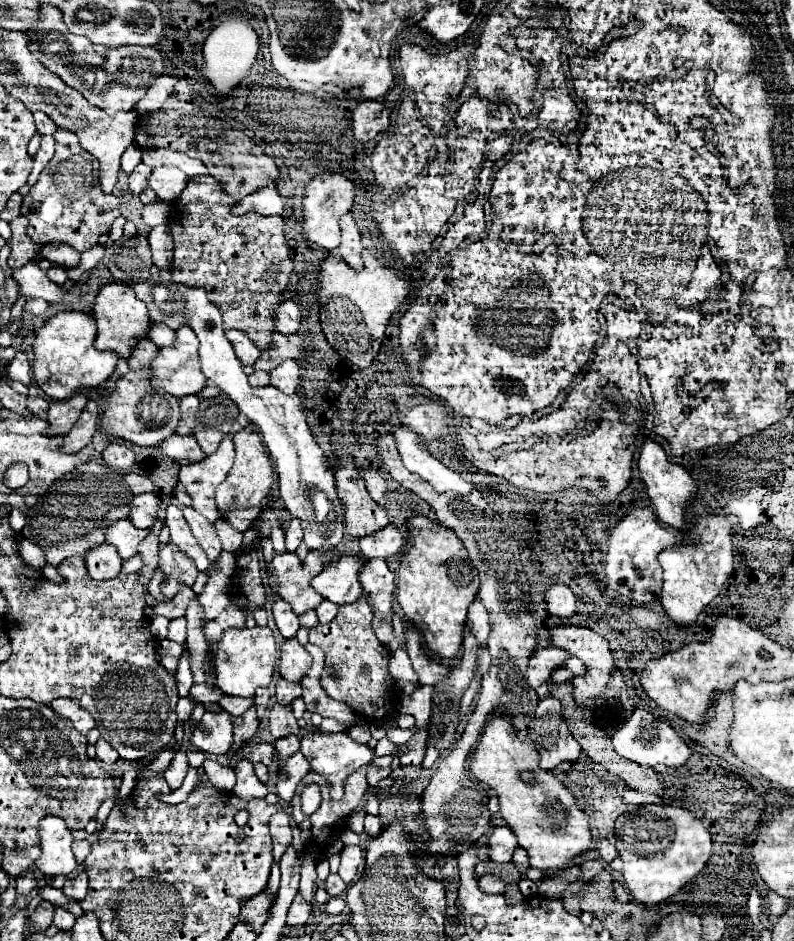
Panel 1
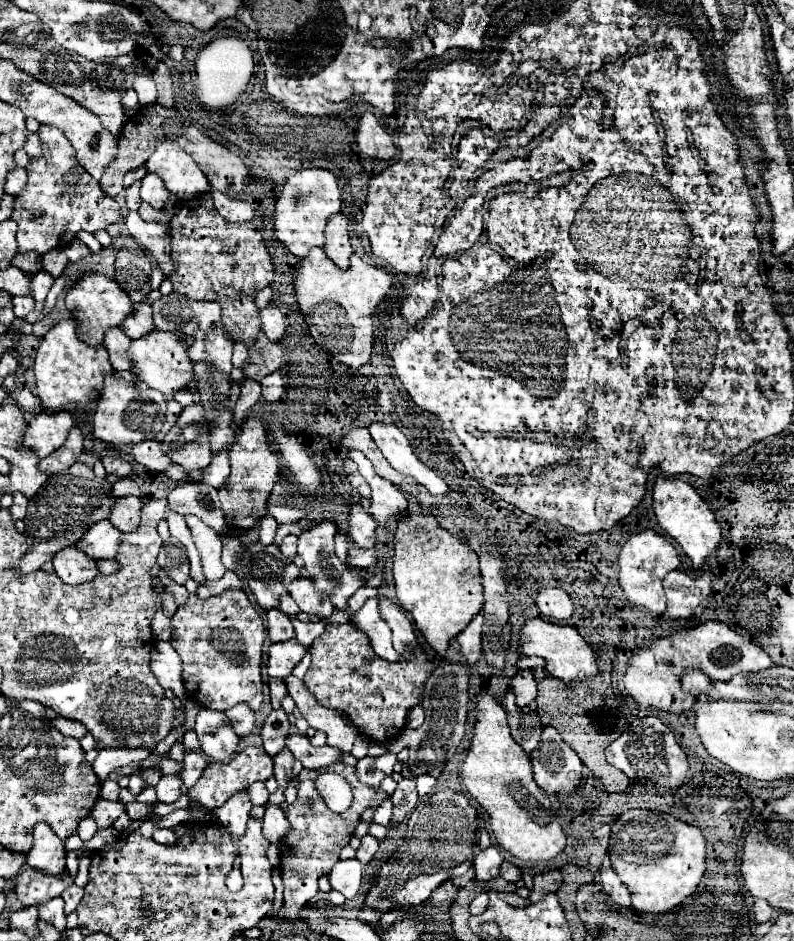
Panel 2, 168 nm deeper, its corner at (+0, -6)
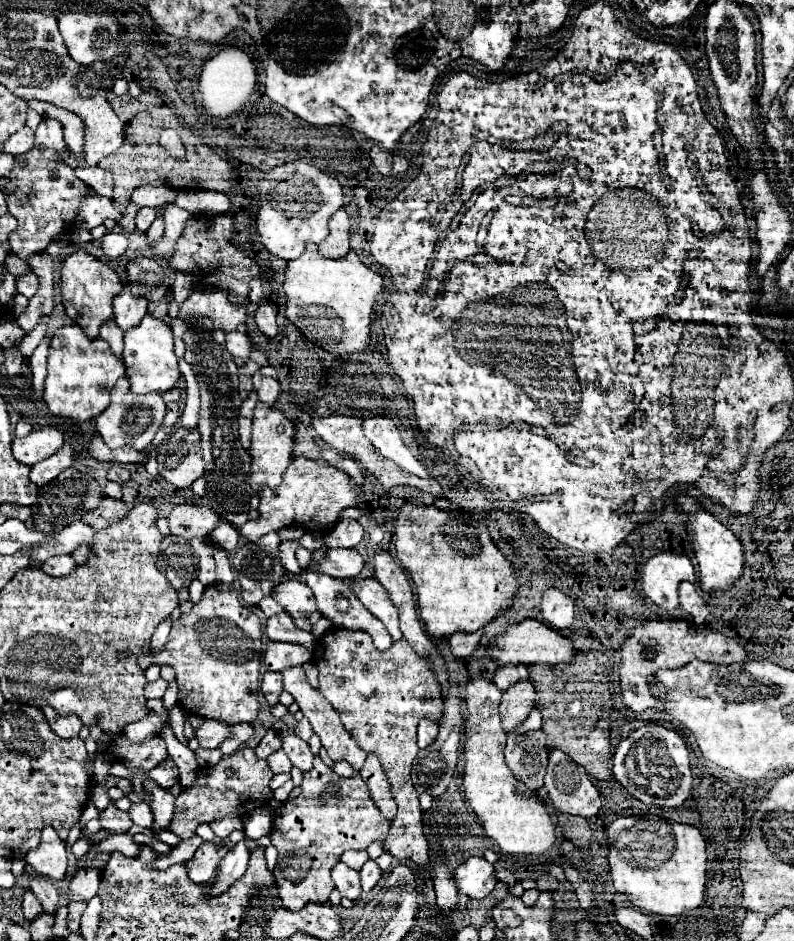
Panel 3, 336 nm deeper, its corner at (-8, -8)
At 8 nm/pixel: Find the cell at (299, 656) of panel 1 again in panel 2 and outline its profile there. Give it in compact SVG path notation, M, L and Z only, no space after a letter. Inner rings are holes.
M297 640L277 642L269 648L269 660L267 660L267 674L271 678L287 678L291 676L293 668L299 664L299 660L305 656L307 648L299 644Z

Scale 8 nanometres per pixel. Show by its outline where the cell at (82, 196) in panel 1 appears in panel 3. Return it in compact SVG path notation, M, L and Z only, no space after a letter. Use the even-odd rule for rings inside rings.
M43 118L39 128L35 130L35 144L27 154L15 156L15 166L5 178L15 180L13 192L5 194L7 210L17 218L17 230L11 232L9 244L11 250L27 260L37 252L43 252L53 236L65 232L65 228L75 220L79 212L79 204L83 202L85 192L89 190L75 172L57 160L57 154L63 154L63 128L55 118Z

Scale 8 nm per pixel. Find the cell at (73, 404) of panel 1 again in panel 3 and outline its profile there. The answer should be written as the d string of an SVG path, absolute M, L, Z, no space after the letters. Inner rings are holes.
M41 428L29 432L25 438L13 440L13 456L25 466L49 458L63 446L63 432L57 428Z

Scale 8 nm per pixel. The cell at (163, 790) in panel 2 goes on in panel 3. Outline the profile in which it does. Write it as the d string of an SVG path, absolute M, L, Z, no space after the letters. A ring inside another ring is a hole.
M145 778L143 786L151 792L151 812L153 812L153 820L159 828L167 828L171 818L173 818L173 810L175 810L175 798L169 790L161 788L159 784L155 784L151 778Z

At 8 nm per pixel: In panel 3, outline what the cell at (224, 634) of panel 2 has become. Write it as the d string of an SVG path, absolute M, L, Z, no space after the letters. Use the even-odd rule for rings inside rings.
M213 584L205 590L199 604L195 604L189 612L181 614L179 620L173 622L169 640L163 650L149 650L147 654L139 654L139 666L147 670L149 666L169 664L177 672L179 686L179 706L189 714L199 714L207 720L223 720L225 724L237 722L253 722L259 712L259 664L261 664L261 622L255 612L241 606L237 602L239 592L233 586Z

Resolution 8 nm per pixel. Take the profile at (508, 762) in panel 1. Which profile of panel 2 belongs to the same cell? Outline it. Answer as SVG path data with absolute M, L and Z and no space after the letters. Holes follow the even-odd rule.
M489 694L479 696L475 734L473 734L473 740L471 740L469 754L467 754L467 758L463 762L463 768L461 768L461 778L463 778L463 784L465 784L467 792L491 816L491 830L495 832L497 844L503 846L505 850L509 850L513 856L517 856L525 862L547 862L547 860L553 860L557 854L561 854L565 850L567 836L565 836L565 832L559 824L559 816L557 816L555 808L551 806L549 796L533 780L531 760L529 760L527 752L511 738L505 710Z

